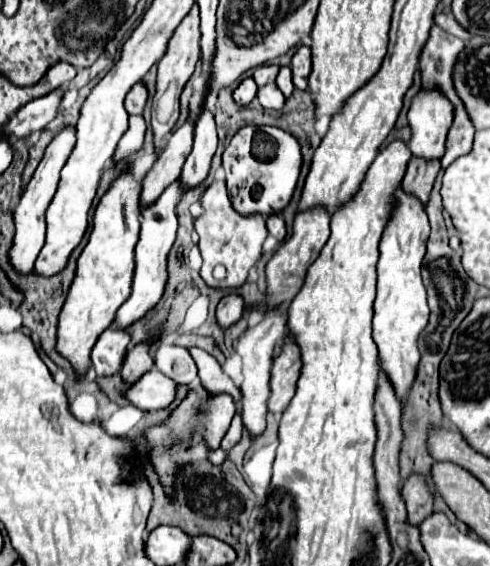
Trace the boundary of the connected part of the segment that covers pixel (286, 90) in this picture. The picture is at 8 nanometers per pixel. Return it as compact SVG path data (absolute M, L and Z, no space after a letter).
M280 67L280 73L276 77L276 85L278 89L284 93L284 97L290 97L294 85L292 85L292 73L290 73L290 67Z

